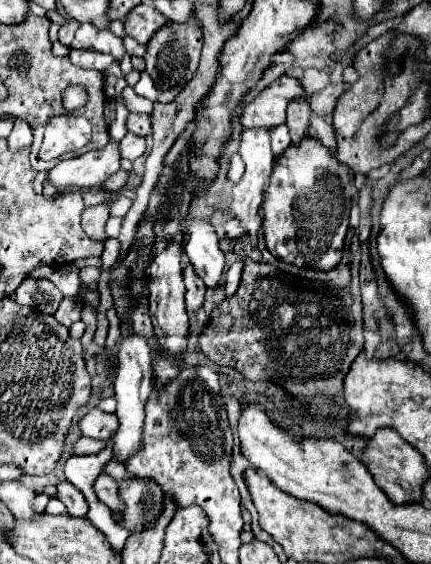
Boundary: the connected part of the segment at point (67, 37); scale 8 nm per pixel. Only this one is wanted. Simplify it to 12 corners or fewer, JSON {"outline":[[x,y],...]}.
{"outline":[[75,19],[59,29],[59,43],[69,47],[79,27]]}

